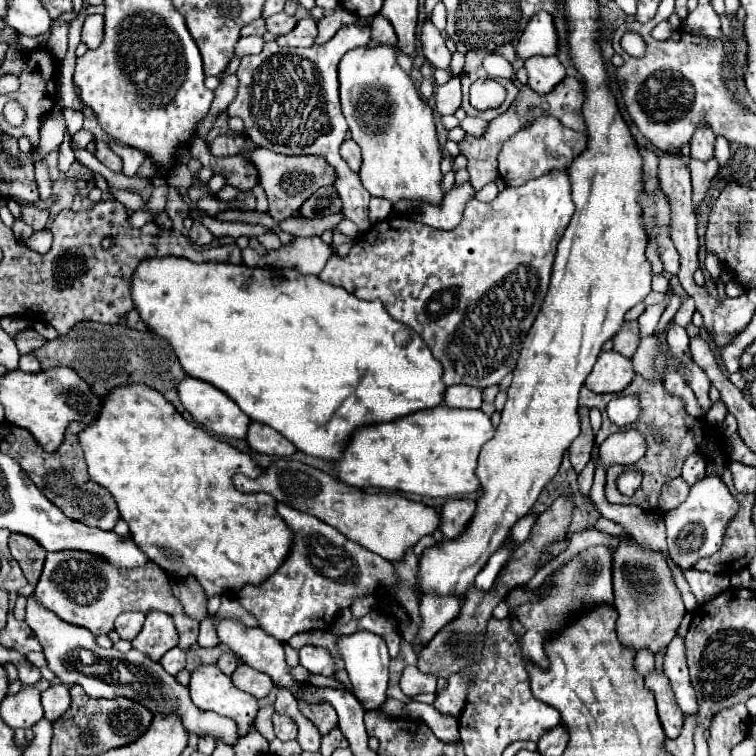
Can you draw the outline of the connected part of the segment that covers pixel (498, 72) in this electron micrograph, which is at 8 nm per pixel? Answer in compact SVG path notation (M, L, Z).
M490 53L483 60L483 68L489 76L510 79L513 75L512 64L501 55Z

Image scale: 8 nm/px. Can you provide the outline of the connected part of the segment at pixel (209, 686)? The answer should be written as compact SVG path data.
M202 665L198 667L194 673L192 673L192 679L190 679L190 697L192 697L192 703L202 709L202 711L214 711L214 713L220 713L224 717L230 717L236 721L238 725L238 737L244 737L248 731L250 731L250 725L254 727L254 719L258 715L258 701L256 697L236 689L230 681L230 677L226 677L216 665Z

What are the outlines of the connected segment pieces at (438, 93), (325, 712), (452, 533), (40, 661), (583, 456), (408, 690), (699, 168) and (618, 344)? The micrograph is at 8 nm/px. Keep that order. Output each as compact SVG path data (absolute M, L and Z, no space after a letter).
M452 77L446 85L438 85L434 93L434 101L440 115L454 115L462 103L460 77Z
M298 703L300 705L300 713L310 719L318 731L322 735L330 733L330 729L334 729L338 725L336 721L336 711L328 705L328 703L322 703L322 705L306 705L306 703Z
M450 499L446 501L446 505L442 507L442 533L444 539L454 539L460 531L464 531L468 527L468 523L472 521L472 515L476 511L476 503L470 499Z
M28 653L26 657L28 657L28 661L30 661L32 665L36 665L36 667L38 667L38 669L40 669L40 671L46 675L46 677L44 677L46 681L52 681L52 679L54 679L54 677L52 677L52 671L46 667L44 653Z
M580 407L580 421L582 421L582 431L580 435L572 441L570 449L568 449L568 455L570 455L570 463L572 467L580 473L586 463L590 461L590 455L592 455L592 447L594 447L594 431L590 427L590 419L588 419L588 409L586 407Z
M408 665L402 673L400 689L406 697L414 697L420 693L436 693L436 677L424 675L418 671L418 667Z
M710 159L706 163L690 163L690 173L692 173L692 203L696 211L702 205L706 191L712 185L712 179L718 173L718 163L716 159Z
M636 321L624 323L618 335L614 337L614 351L622 353L624 357L632 357L640 345L640 327Z

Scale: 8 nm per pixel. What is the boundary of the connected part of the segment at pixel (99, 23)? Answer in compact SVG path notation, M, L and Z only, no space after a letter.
M88 15L82 27L82 43L86 43L88 49L96 49L102 43L102 31L104 31L104 17Z

